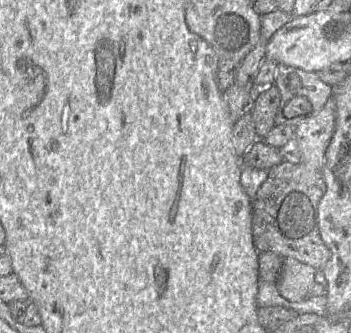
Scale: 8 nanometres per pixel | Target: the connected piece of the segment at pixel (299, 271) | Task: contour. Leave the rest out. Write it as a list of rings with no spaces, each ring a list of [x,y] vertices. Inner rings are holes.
[[[283,258],[280,277],[276,283],[280,295],[290,302],[300,302],[308,298],[314,284],[316,270],[294,258]]]

